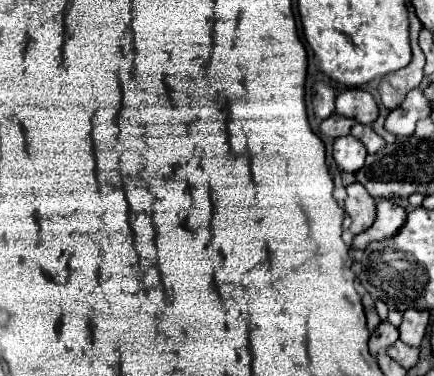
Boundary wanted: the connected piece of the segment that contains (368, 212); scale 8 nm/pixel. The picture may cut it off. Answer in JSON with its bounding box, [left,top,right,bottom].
[345,183,375,235]

